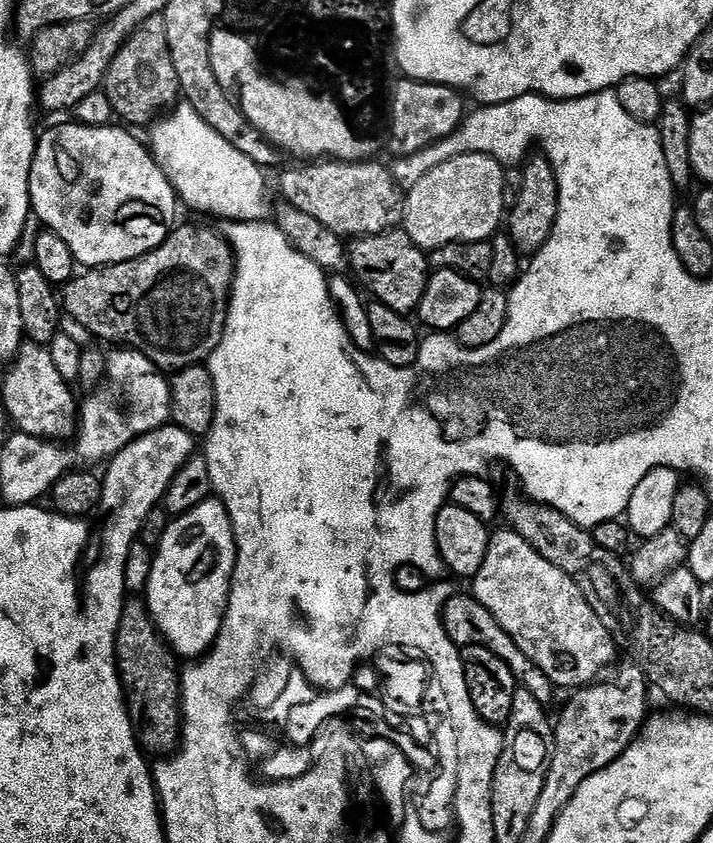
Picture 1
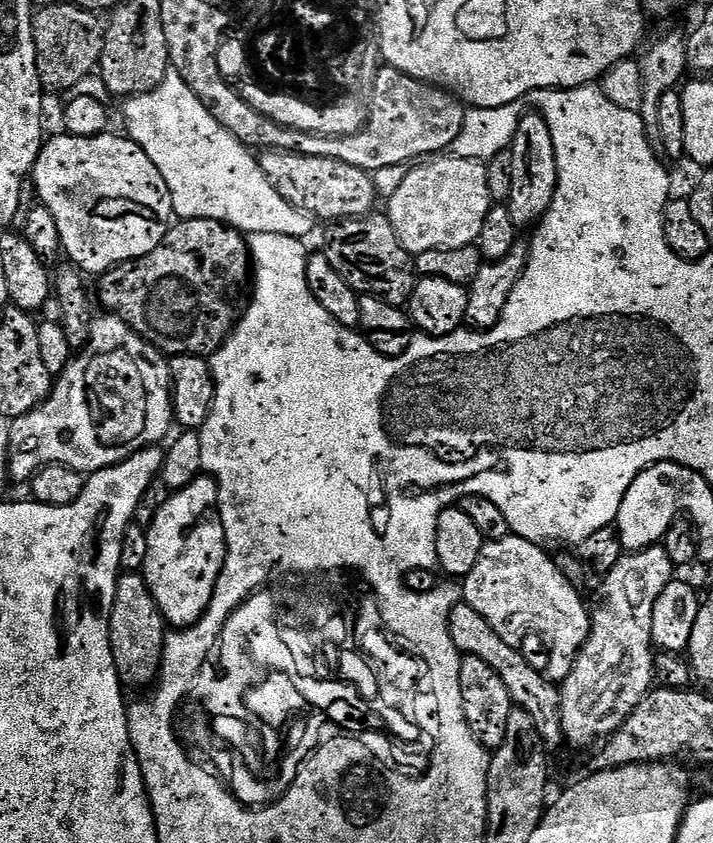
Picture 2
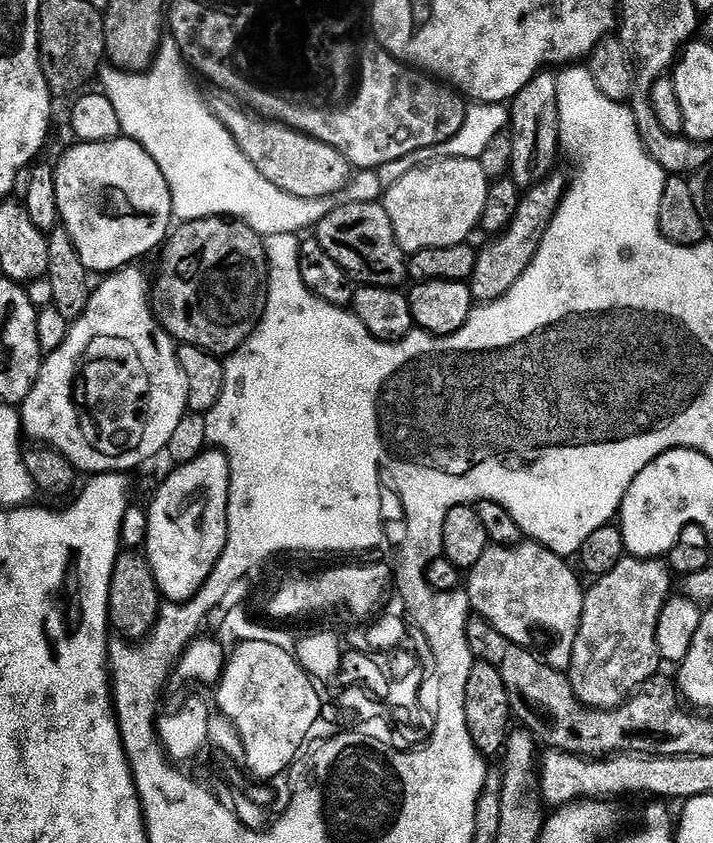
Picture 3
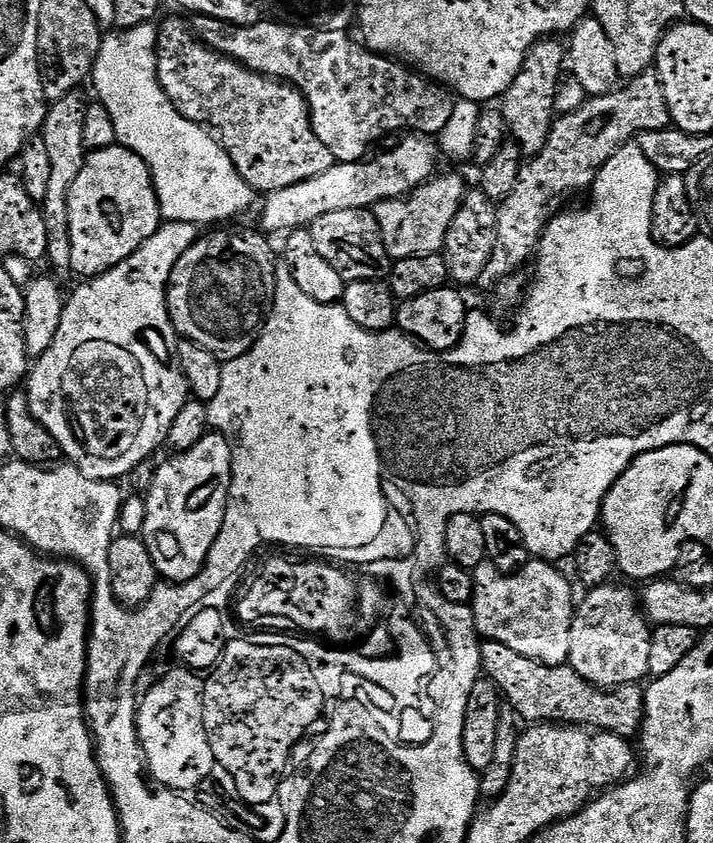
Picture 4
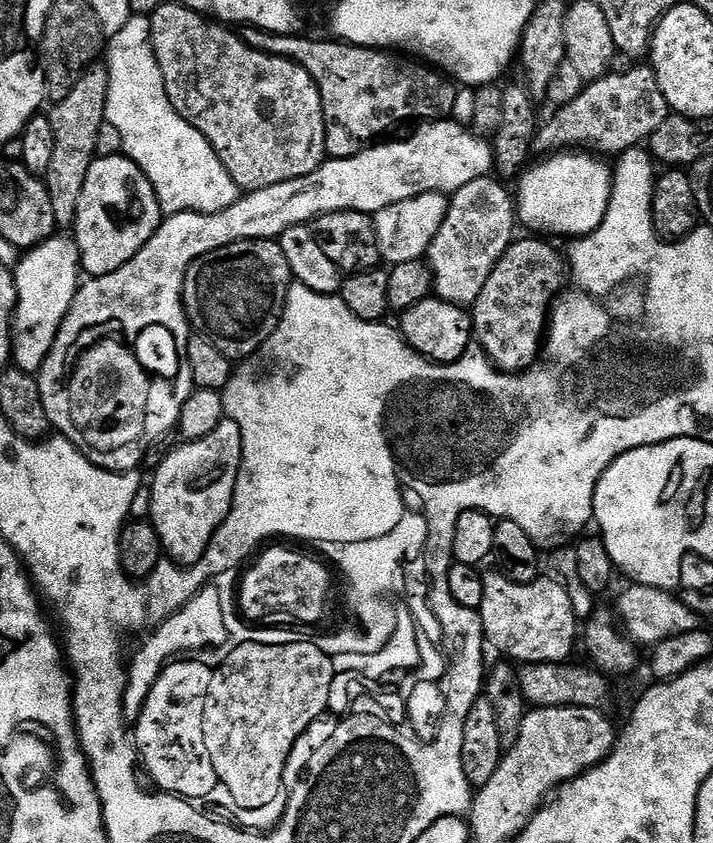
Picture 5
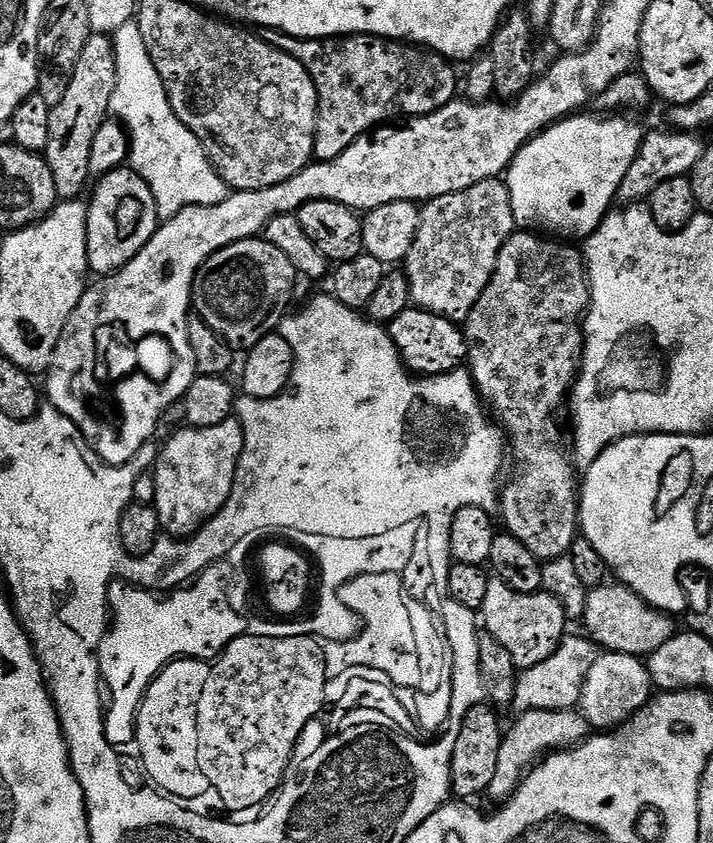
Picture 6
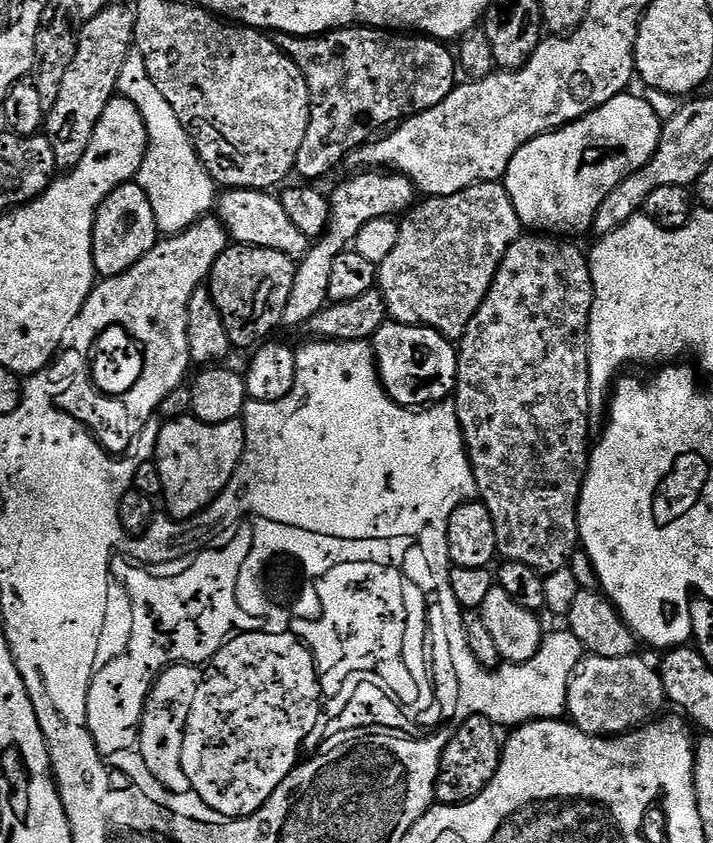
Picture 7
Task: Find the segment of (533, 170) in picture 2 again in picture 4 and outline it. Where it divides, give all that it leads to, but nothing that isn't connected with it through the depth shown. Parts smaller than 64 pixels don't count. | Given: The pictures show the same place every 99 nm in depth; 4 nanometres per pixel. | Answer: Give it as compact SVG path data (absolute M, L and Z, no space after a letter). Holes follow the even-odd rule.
M556 38L539 40L528 51L520 72L502 97L504 120L512 131L511 139L520 148L521 153L528 158L538 155L546 146L546 138L552 129L552 121L558 115L556 97L560 91L562 77L566 72L566 48L558 41L559 39Z

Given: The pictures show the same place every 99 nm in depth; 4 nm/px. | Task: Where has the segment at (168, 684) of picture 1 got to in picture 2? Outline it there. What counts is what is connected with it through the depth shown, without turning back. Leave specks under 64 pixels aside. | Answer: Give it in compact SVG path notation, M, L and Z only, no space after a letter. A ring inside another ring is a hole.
M123 573L116 587L110 614L110 650L114 654L114 666L121 685L129 689L144 688L159 677L165 635L166 621L143 575Z

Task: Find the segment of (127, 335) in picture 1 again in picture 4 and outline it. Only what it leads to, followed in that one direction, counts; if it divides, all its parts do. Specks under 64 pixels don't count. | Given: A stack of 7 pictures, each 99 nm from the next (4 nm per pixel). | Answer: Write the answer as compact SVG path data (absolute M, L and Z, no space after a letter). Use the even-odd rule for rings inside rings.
M224 226L221 232L212 232L216 230L208 230L205 234L197 235L196 241L186 254L182 254L178 258L178 262L172 267L170 274L170 282L168 283L168 317L172 320L172 324L176 328L176 335L194 342L198 346L202 346L206 350L210 350L210 354L214 354L222 362L225 360L233 360L242 354L246 354L246 350L250 350L254 346L256 339L260 337L260 329L268 320L268 315L272 312L272 303L274 302L274 294L276 293L276 266L278 256L272 253L272 244L267 235L263 231L255 230L256 232L235 232L234 229L228 228L232 226Z

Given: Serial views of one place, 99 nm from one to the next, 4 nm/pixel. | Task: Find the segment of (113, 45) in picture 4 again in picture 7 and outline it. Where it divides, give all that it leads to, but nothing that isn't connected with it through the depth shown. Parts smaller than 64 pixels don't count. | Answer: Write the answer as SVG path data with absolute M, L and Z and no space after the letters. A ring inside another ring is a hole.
M129 51L118 74L116 87L119 95L134 102L134 106L144 119L148 149L138 173L138 183L146 198L150 198L150 206L154 210L156 221L195 222L209 215L218 200L218 185L211 174L204 169L204 163L200 161L192 139L182 126L182 122L178 122L178 114L174 114L174 106L170 106L170 102L162 98L162 90L154 86L146 70L146 62L139 52Z

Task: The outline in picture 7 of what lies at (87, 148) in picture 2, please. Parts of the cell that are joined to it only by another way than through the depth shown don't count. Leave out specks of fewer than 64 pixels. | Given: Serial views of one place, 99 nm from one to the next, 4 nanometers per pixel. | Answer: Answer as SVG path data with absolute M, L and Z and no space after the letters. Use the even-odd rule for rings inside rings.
M129 182L115 188L97 208L92 227L92 257L97 277L117 276L133 268L157 244L156 228L158 222L154 218L150 198L146 198L139 183Z

